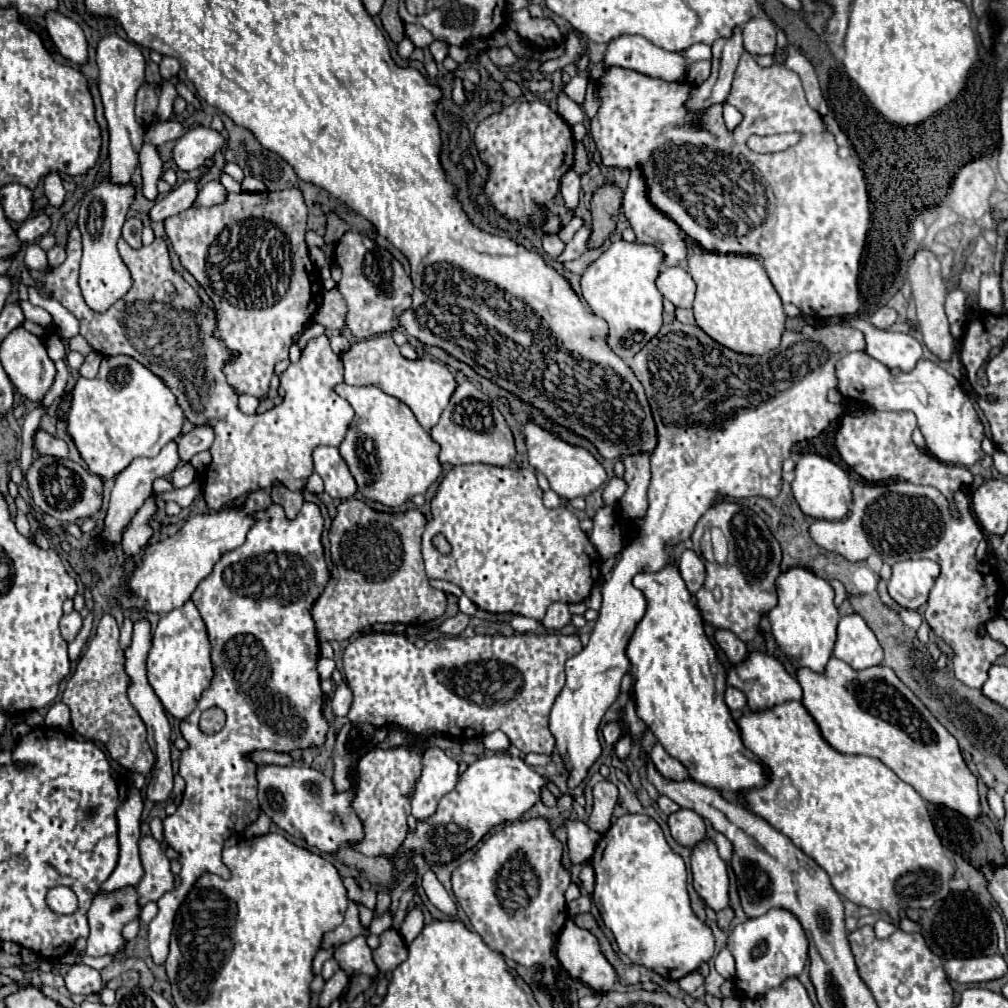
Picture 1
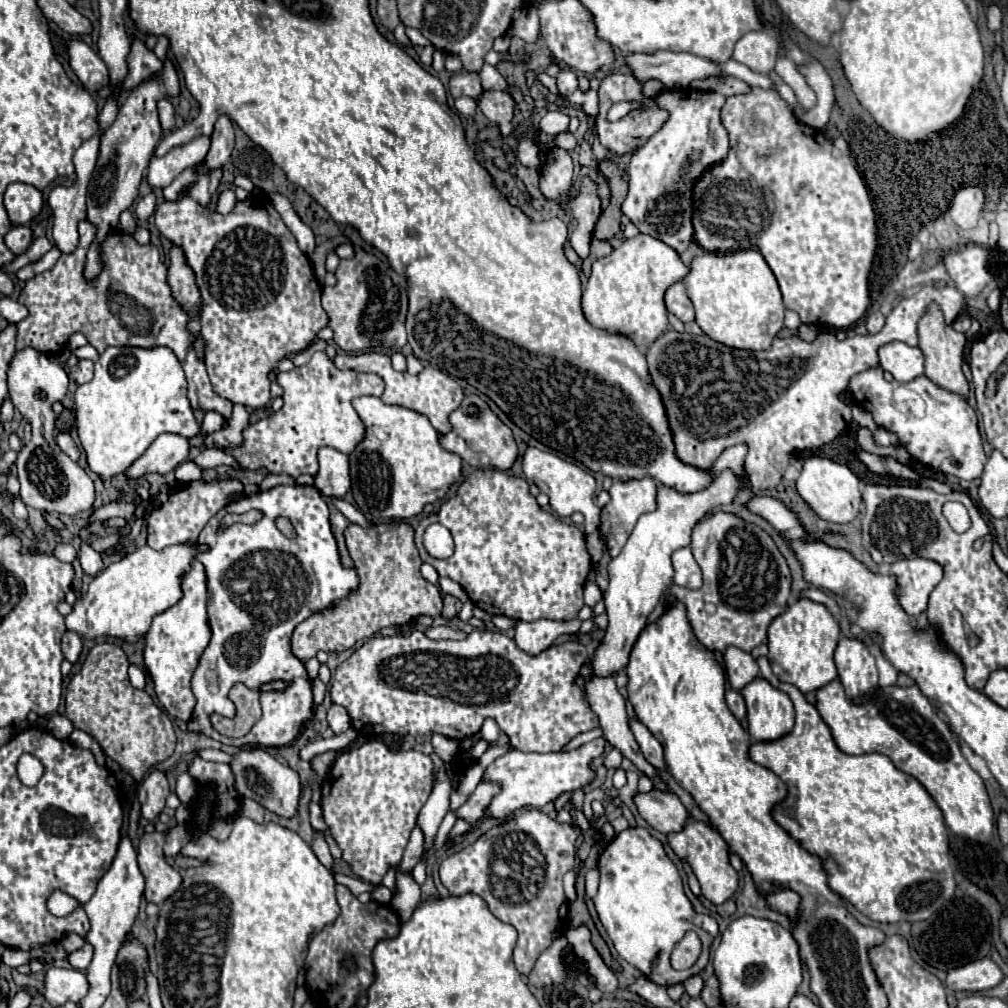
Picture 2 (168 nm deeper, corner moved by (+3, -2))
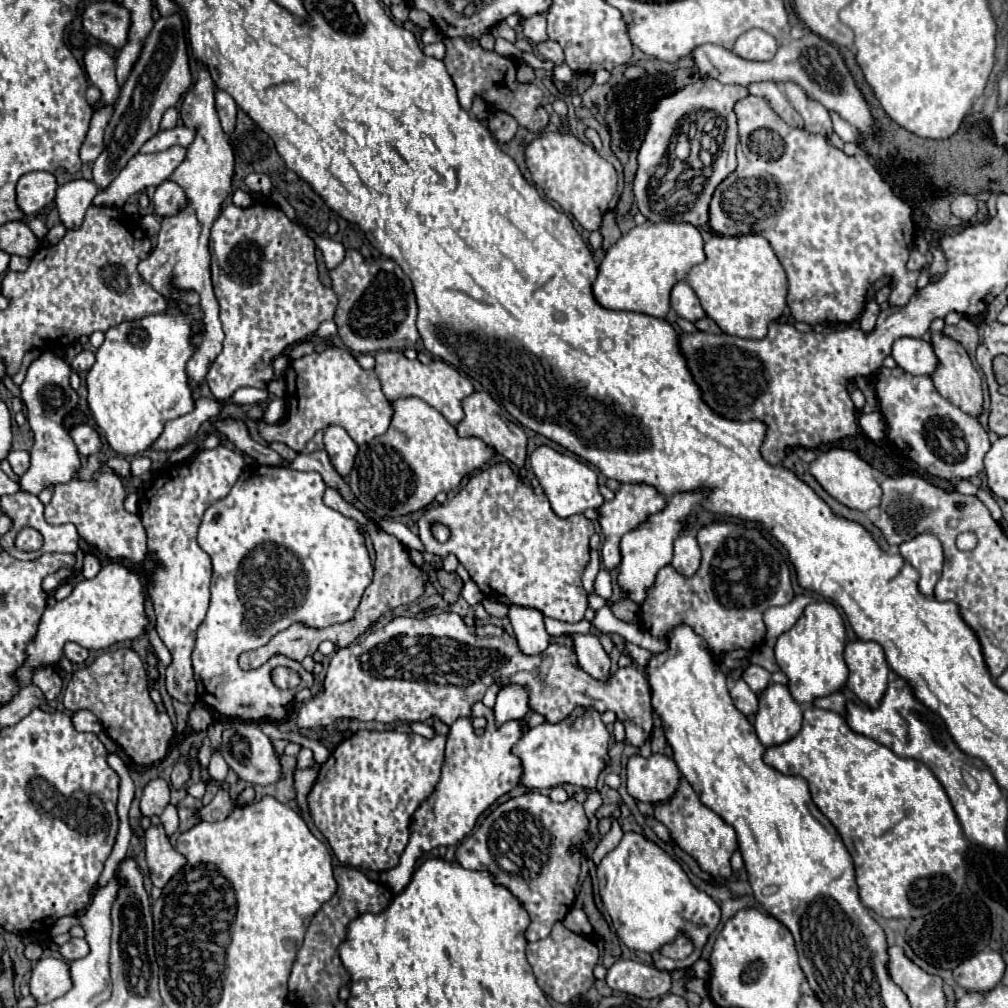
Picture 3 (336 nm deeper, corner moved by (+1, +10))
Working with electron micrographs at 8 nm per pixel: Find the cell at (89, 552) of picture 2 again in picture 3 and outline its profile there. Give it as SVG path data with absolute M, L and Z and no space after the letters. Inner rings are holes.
M86 554L84 568L82 568L84 578L94 578L98 574L98 570L100 570L100 560L94 554Z

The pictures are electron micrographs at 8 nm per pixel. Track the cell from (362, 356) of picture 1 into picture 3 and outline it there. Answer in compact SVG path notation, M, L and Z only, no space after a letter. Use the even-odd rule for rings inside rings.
M394 350L378 352L374 358L376 358L376 374L380 378L382 392L390 402L394 402L398 398L416 396L416 398L422 398L424 402L428 402L432 408L436 408L454 426L464 418L462 400L474 392L474 386L470 384L468 378L460 376L446 362L434 360L430 366L426 366L420 360L408 360L402 352L394 352Z

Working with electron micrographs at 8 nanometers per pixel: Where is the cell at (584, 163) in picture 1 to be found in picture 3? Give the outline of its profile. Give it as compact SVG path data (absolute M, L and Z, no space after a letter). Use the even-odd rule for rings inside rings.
M658 60L656 70L652 68L642 78L630 80L626 84L618 84L606 94L606 102L608 102L606 126L608 126L608 132L610 132L610 146L612 146L612 152L618 156L618 160L624 166L624 192L622 192L620 202L616 206L618 214L626 214L634 204L632 180L634 180L634 174L636 174L636 168L638 168L636 156L638 156L638 150L640 150L640 142L644 140L644 130L648 130L648 122L646 122L648 110L652 110L652 106L656 106L656 102L660 102L660 98L674 94L676 90L692 84L698 78L700 78L700 74L696 72L696 68L692 66L690 60L678 62L678 64L668 64L668 62Z

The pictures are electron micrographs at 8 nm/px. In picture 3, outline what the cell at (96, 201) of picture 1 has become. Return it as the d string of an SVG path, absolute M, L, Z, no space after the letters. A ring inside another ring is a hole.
M174 12L154 22L152 32L142 44L140 58L122 86L120 98L114 106L114 114L106 128L106 136L104 136L106 146L102 154L96 158L92 170L94 184L98 188L108 186L116 178L116 174L126 166L126 162L140 150L140 146L158 132L162 114L170 106L178 104L180 96L188 90L190 84L192 84L192 74L190 74L188 46L184 36L184 22L182 22L182 14Z

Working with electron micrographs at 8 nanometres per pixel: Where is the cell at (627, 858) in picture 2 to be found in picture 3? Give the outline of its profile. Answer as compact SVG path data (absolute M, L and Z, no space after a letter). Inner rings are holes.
M626 832L620 844L608 852L598 864L600 898L606 912L612 918L618 938L638 952L648 952L656 956L656 968L678 970L692 966L714 928L720 922L718 904L704 892L696 890L688 880L686 872L674 862L662 848L646 840L642 834ZM684 932L684 936L694 944L694 952L686 960L670 960L660 954L660 948Z

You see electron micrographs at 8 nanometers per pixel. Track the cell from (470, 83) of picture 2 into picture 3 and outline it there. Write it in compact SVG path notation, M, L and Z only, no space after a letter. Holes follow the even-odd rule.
M444 38L446 56L444 64L458 88L458 100L464 110L470 110L472 100L478 96L492 108L510 114L522 128L532 132L542 132L548 124L548 114L542 108L544 92L536 84L520 84L516 80L516 60L510 56L496 54L494 50L484 50L476 38Z

